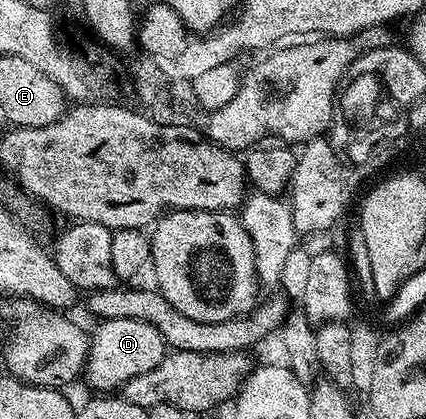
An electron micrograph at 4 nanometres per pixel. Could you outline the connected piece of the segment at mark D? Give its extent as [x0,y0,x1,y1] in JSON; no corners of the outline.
[84,318,168,394]

